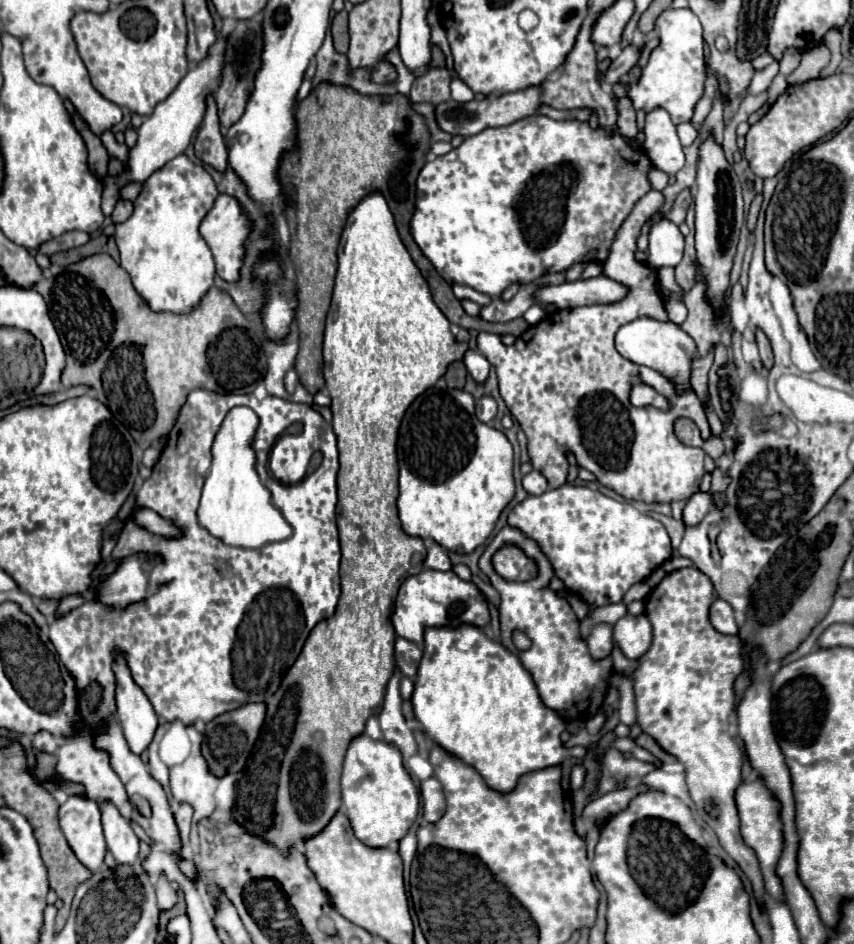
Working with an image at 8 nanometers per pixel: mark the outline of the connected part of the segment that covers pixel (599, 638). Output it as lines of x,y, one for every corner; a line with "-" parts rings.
598,624
588,638
588,648
594,658
608,656
612,650
612,628
608,624

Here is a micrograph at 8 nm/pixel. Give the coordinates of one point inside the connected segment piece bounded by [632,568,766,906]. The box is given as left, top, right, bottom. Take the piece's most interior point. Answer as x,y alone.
684,686

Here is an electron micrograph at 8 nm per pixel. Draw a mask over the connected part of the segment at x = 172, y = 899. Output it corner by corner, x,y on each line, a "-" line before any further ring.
162,874
158,884
156,884
156,896
158,896
158,906
160,910
170,910
176,904
176,890
170,886
170,882
166,880
166,876

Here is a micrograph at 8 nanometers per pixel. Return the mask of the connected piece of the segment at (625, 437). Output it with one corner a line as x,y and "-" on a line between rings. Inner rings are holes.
650,190
646,196
642,196
632,214
626,218
626,222
620,226
612,248
610,256
602,262
602,272
628,286
628,296
626,300
608,304
608,306
580,306
572,310
556,310
552,314
546,314
544,320
536,326
530,326
512,346
504,346
500,336
490,332
480,332
476,338
478,350
486,356
490,364
494,364
496,374
498,374
498,384
500,384
500,396
518,420
520,428
528,436
528,454
532,460
534,470
542,472
550,488
558,488
566,482
568,474
568,462
566,462
566,452
574,452
576,462
580,468
590,470
600,484
616,490
628,500
642,500
642,502
674,502
674,500
688,500
692,494
698,492
700,488
700,478
704,476
704,456
706,452
702,448
688,448
684,446
676,436
674,436
674,420
680,416
686,416
696,422
696,426
702,432
702,440
710,438
710,428
706,420
706,412
696,398
694,392
688,392
686,396
676,396
672,384
658,374
652,368
632,364
630,360
622,358
616,348
614,348
614,334
624,322
632,322
634,318
647,316
661,322
668,321
668,314
665,310
660,296
654,290
656,284
656,272
634,260
636,252
636,240
640,236
640,228
662,208
664,196
658,190
-
634,384
648,384
660,394
668,396
672,402
672,410
662,412
654,406
642,406
636,408
630,402
630,390

